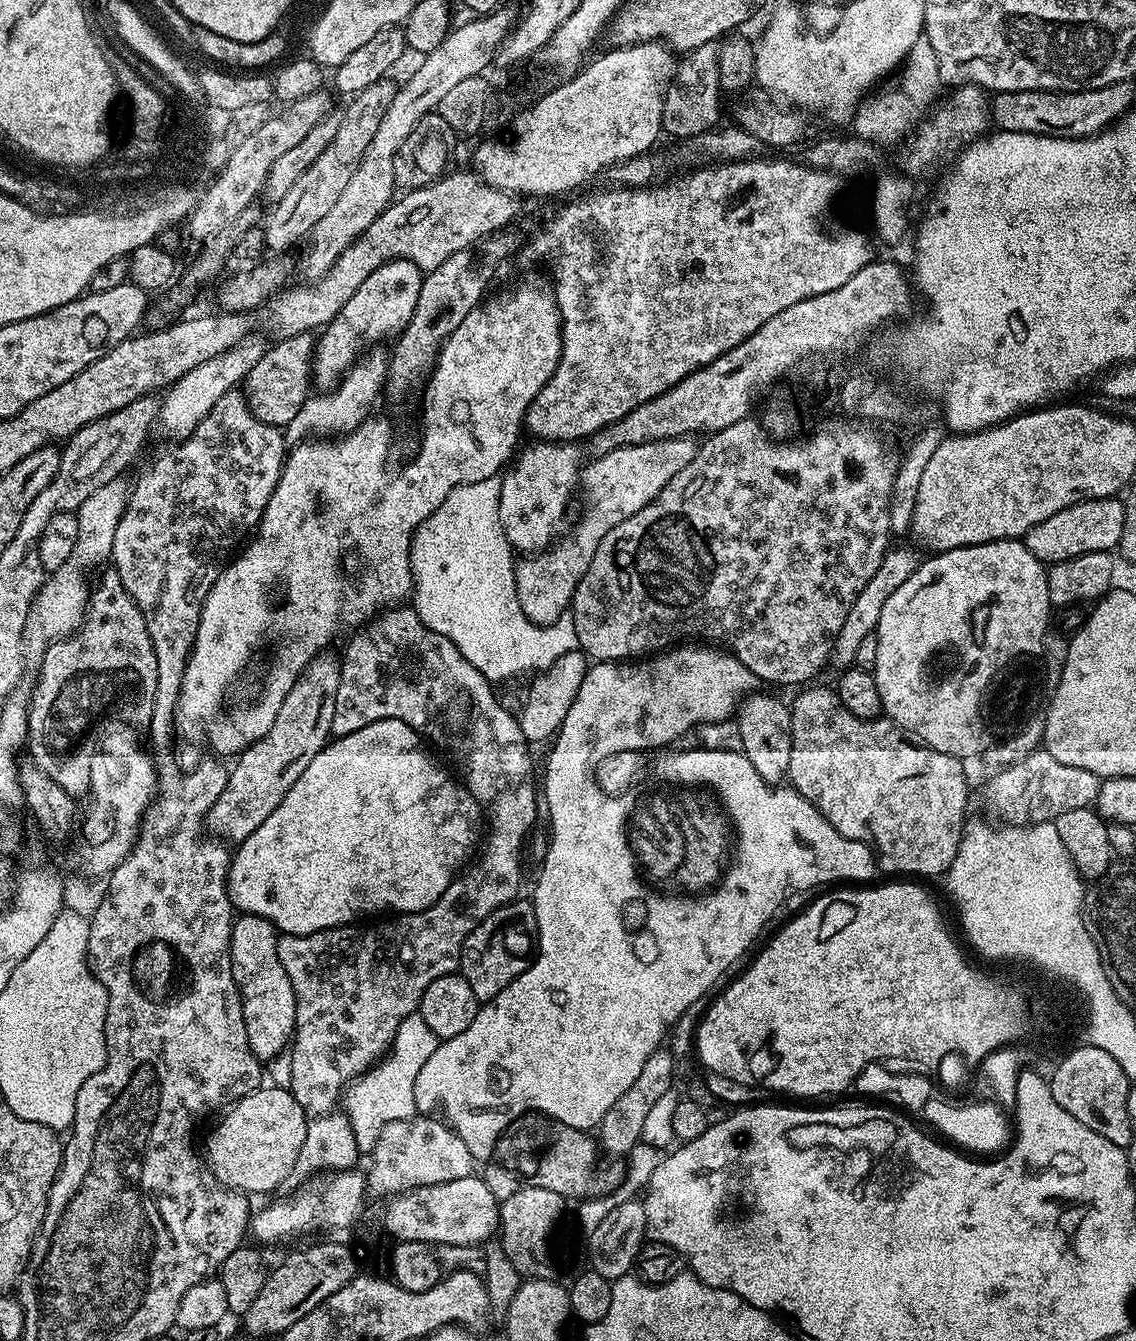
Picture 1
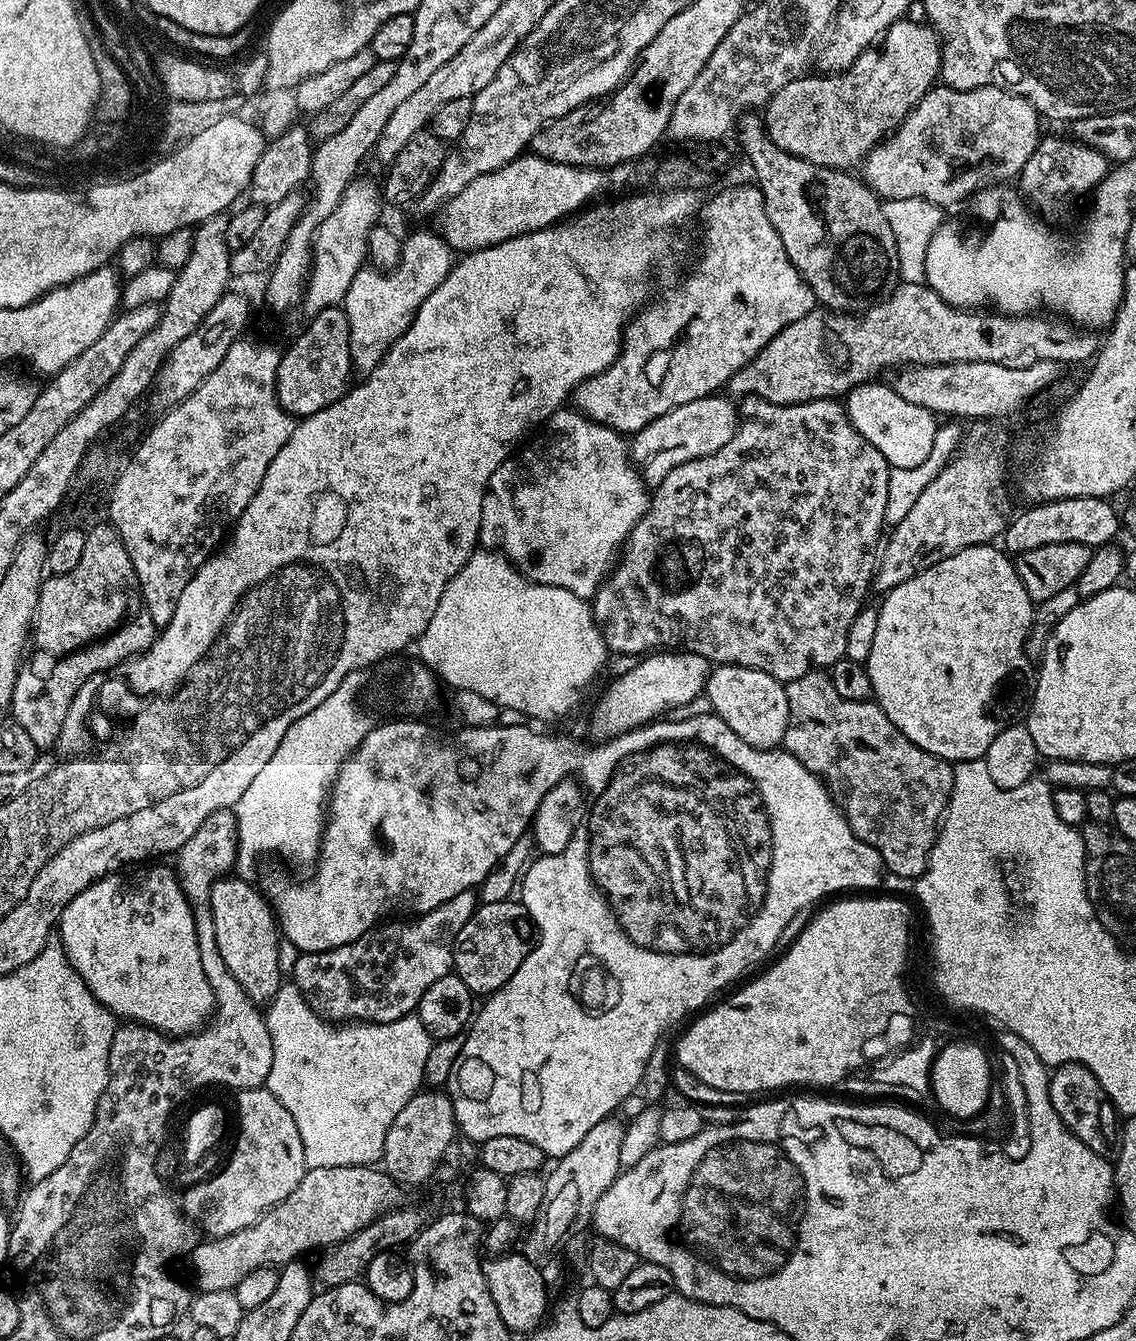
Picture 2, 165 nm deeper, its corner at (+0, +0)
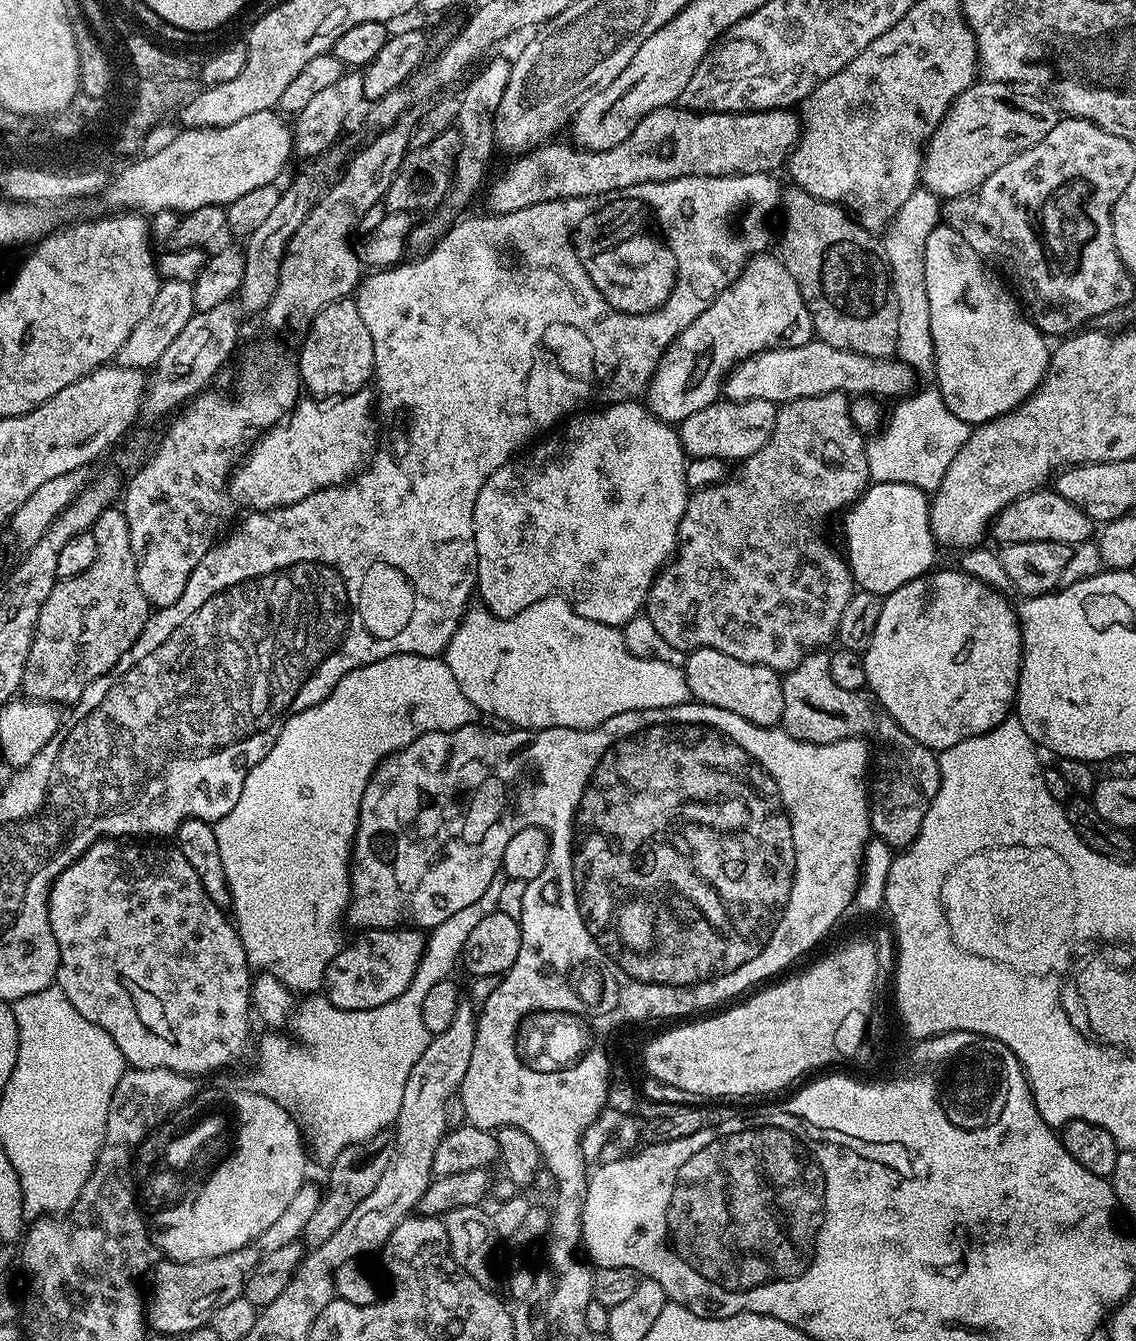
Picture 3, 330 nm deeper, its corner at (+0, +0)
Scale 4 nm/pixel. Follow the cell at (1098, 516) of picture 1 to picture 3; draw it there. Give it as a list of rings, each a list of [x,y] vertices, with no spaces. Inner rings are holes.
[[[1037,490],[1003,508],[990,525],[990,536],[1000,546],[1018,542],[1062,542],[1077,546],[1093,539],[1094,521],[1055,490]]]

